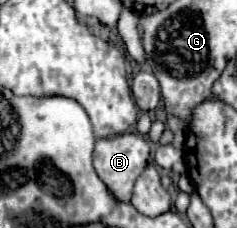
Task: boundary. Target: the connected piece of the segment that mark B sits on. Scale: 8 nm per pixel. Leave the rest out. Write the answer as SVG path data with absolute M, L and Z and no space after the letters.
M121 133L121 135L115 135L115 137L97 139L97 143L95 143L93 167L97 171L97 177L107 185L107 189L113 195L115 201L123 201L123 203L131 201L133 185L135 185L137 177L145 171L149 161L151 161L151 147L149 147L149 143L145 141L143 135Z

